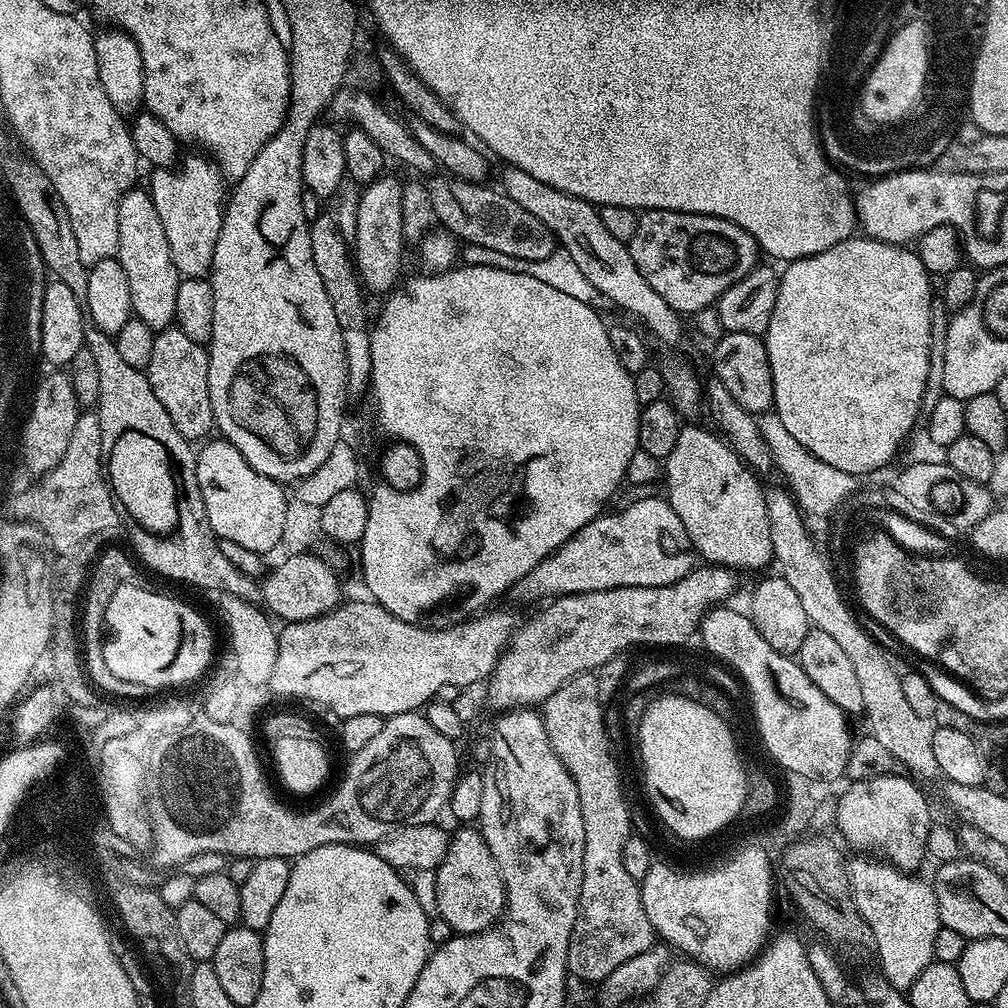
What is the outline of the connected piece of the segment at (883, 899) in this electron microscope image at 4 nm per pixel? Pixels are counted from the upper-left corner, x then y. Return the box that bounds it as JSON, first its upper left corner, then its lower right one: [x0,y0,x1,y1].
[847,854,942,989]

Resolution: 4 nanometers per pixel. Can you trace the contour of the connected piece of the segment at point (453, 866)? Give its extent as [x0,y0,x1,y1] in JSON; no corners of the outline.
[434,826,506,936]

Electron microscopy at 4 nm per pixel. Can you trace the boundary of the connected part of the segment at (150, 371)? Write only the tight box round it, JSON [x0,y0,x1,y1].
[146,326,214,442]

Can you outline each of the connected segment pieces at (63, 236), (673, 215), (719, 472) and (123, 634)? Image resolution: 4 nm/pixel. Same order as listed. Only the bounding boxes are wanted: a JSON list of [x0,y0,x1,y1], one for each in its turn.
[[7,180,89,302],[627,208,758,314],[662,427,772,570],[103,582,212,690]]

